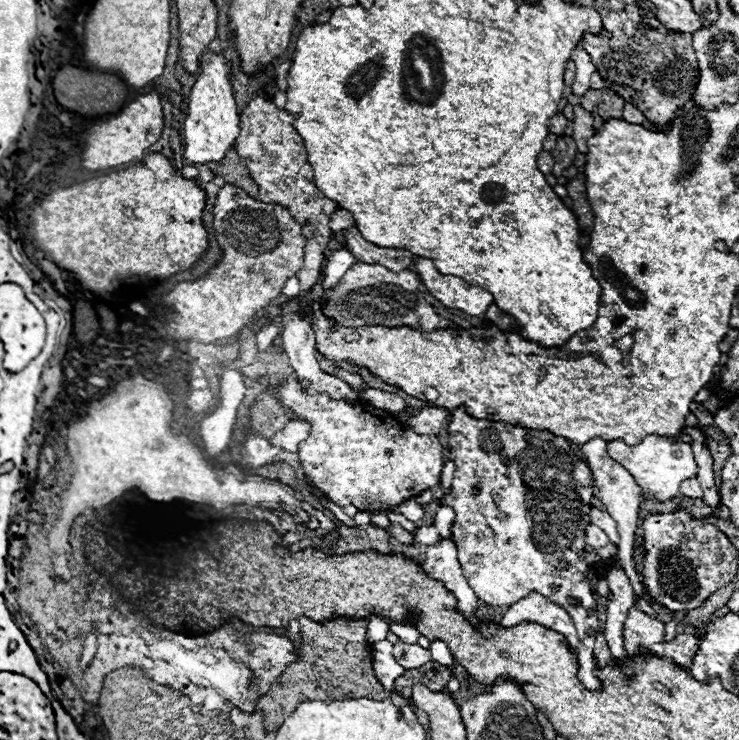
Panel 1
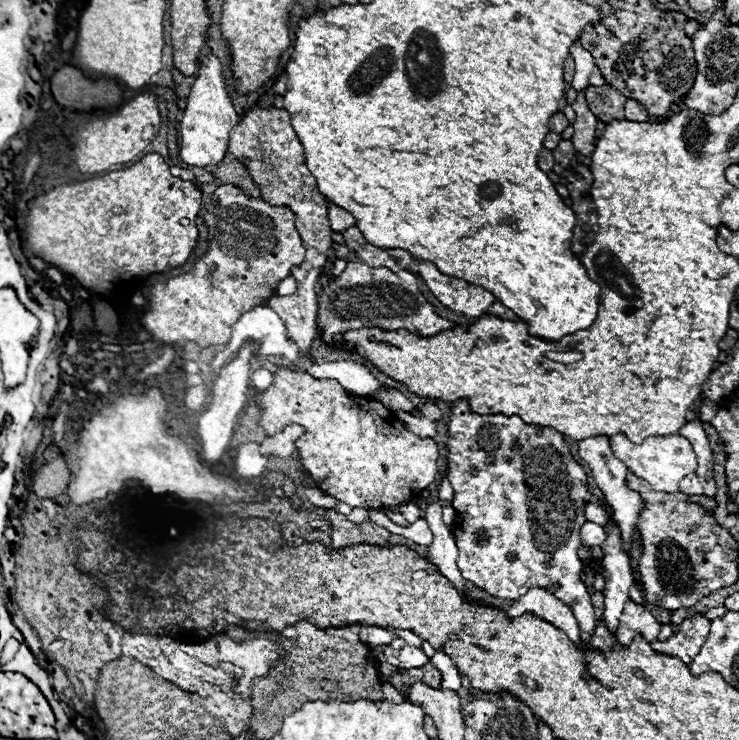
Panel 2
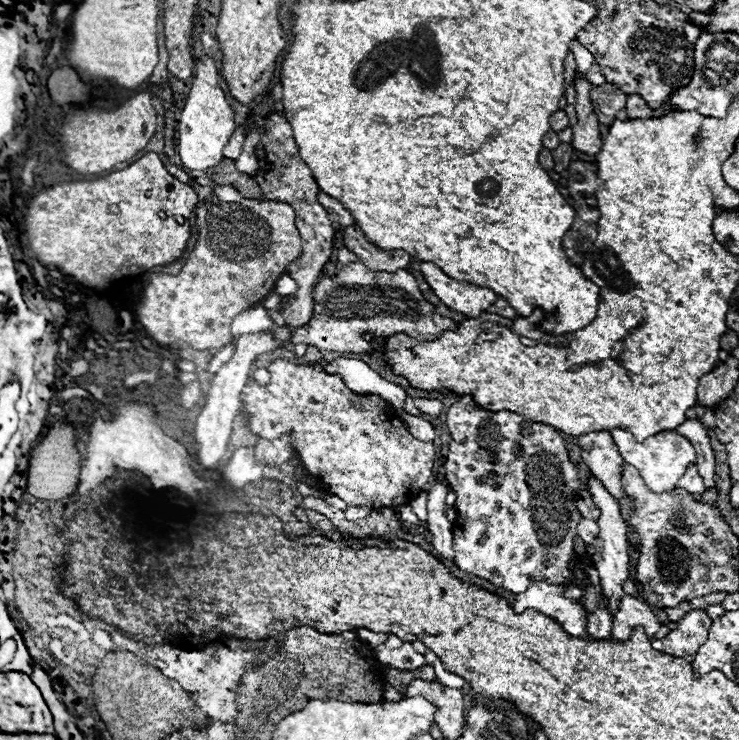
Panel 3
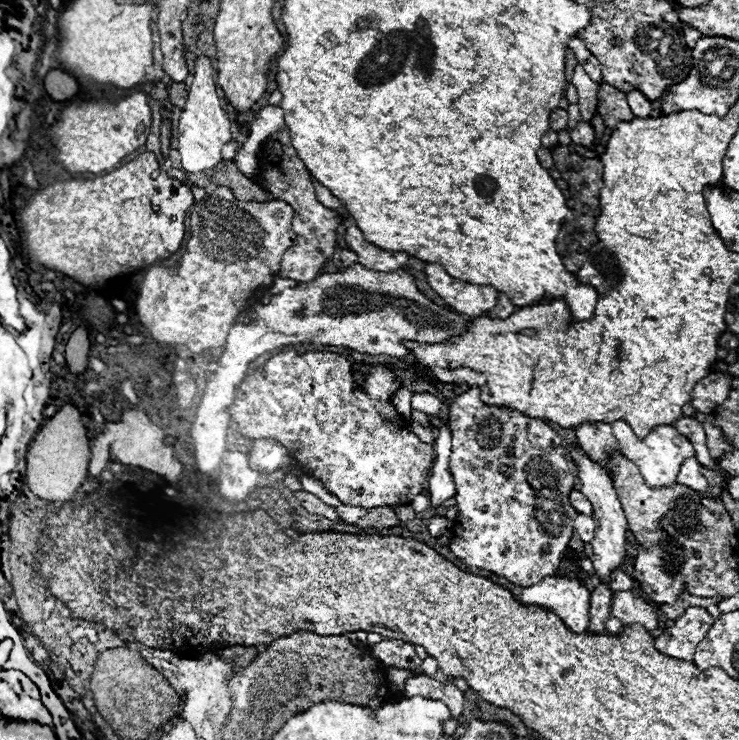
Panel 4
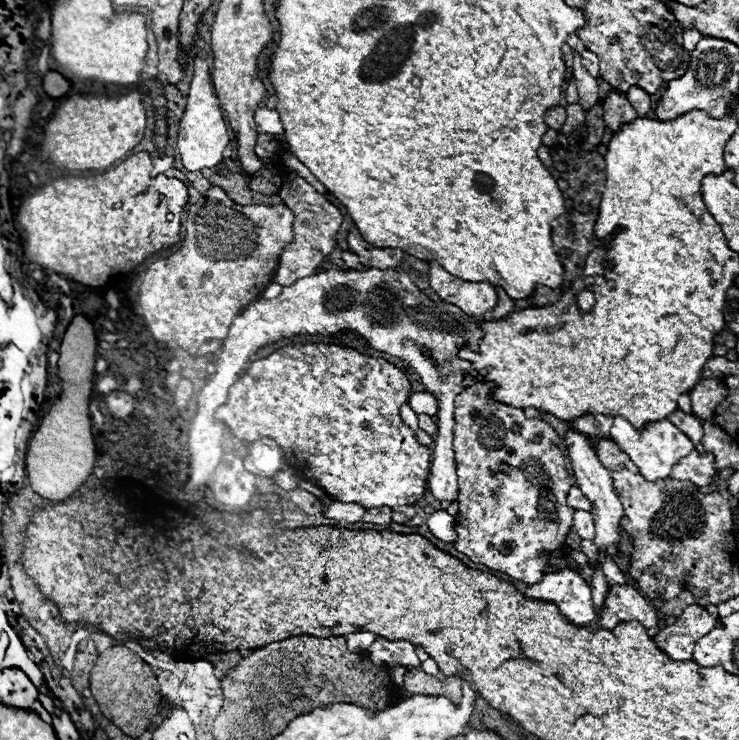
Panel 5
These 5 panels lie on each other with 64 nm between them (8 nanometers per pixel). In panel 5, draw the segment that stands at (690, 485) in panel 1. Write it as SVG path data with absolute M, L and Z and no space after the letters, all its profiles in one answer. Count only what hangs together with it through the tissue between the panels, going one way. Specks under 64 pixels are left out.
M698 450L690 452L690 456L684 456L682 460L678 460L678 464L674 464L670 476L676 480L690 480L692 484L700 486L708 486L712 482L712 478L716 476L716 458L712 452L700 454Z

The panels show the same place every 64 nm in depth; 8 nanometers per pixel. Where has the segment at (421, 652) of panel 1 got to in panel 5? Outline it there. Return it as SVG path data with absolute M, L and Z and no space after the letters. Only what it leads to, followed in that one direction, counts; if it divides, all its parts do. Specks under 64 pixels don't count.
M378 638L370 648L368 648L368 658L374 664L384 664L388 668L394 668L394 664L410 668L410 666L418 666L420 660L416 658L414 652L414 644L406 642L406 640L386 640L386 638Z

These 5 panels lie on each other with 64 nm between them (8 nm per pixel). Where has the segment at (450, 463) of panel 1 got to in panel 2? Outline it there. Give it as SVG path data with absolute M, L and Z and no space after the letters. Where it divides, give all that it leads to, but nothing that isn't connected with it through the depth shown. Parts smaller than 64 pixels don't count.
M446 471L442 477L442 482L438 488L438 496L441 500L445 500L451 503L453 499L453 489L451 487L450 481L448 480L448 471Z

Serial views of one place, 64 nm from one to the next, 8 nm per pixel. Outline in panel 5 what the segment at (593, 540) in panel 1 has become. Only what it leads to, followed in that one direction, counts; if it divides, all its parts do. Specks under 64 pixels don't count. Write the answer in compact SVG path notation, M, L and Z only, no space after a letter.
M574 510L574 524L572 530L580 536L580 538L594 538L596 534L596 526L594 526L594 518L590 512L586 510Z

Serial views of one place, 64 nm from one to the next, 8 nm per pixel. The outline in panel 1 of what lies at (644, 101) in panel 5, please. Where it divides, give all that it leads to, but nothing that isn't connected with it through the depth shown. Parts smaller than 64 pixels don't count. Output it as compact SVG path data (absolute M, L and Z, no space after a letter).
M628 104L624 106L624 112L622 112L622 120L624 122L630 122L630 124L648 124L646 116L642 116L642 112L638 108L634 108L634 104Z

